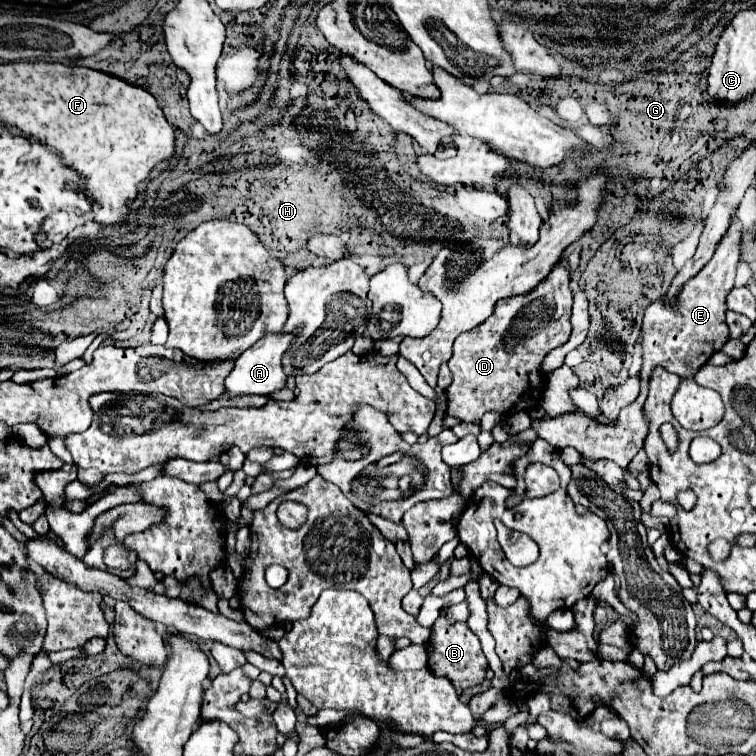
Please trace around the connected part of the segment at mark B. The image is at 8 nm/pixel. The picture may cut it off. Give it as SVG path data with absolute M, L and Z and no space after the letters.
M440 616L436 620L436 624L432 626L430 640L434 642L434 652L428 656L428 664L430 664L432 674L450 678L450 682L456 688L460 688L460 690L478 686L484 680L486 668L488 668L488 660L486 660L486 656L482 652L482 646L480 646L478 636L472 634L472 630L468 628L466 622L450 624L444 616Z

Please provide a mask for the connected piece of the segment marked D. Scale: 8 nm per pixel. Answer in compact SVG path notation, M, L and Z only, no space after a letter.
M556 264L546 280L532 292L498 302L494 314L486 322L460 334L454 342L452 358L448 362L452 384L446 388L446 414L460 422L480 424L486 412L512 416L520 410L534 410L540 404L536 400L540 400L544 390L546 372L540 368L544 356L570 338L570 310L570 278L562 264Z

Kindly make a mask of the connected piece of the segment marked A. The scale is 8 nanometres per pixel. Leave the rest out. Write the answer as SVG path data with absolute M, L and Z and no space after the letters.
M268 334L266 338L262 338L260 342L256 342L256 346L248 348L234 364L232 372L228 374L228 378L224 380L224 394L228 398L236 398L236 396L246 396L246 394L260 394L260 396L270 396L282 388L286 388L286 374L282 372L282 364L280 358L282 354L288 350L288 346L292 344L294 336L292 334Z

